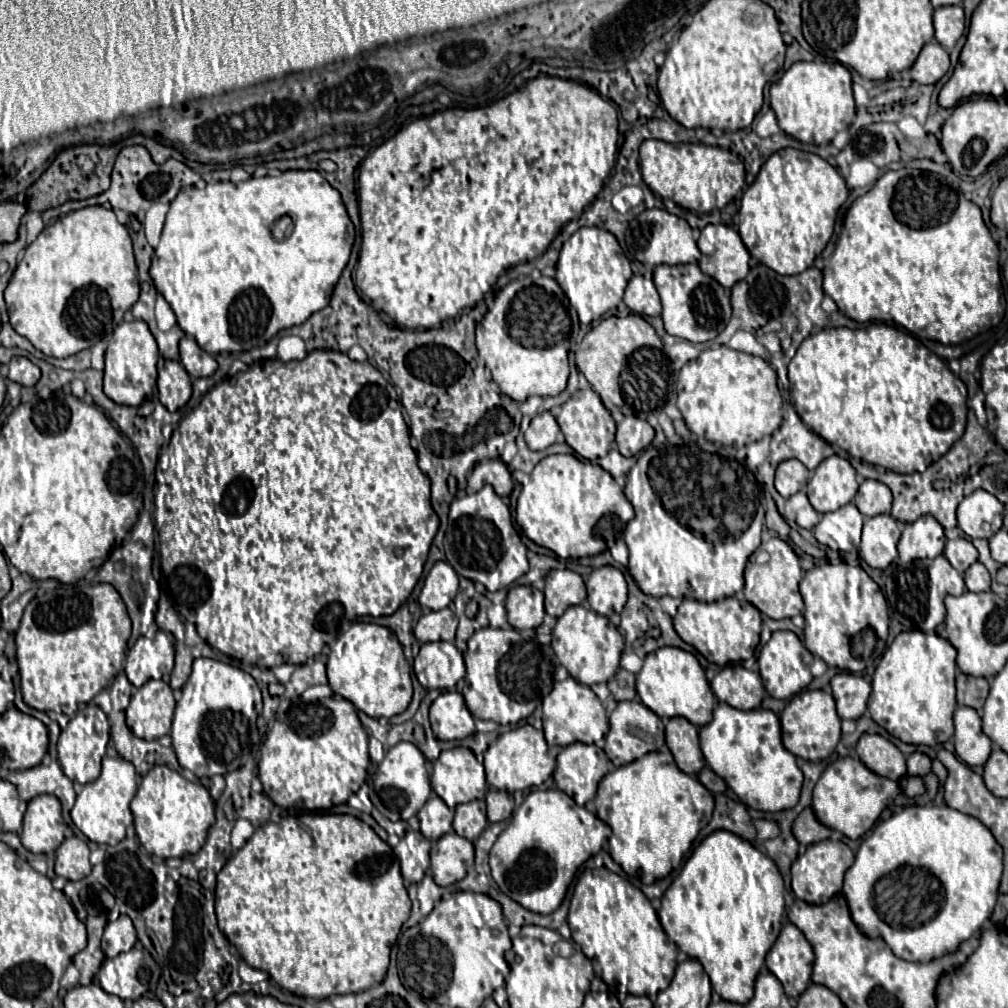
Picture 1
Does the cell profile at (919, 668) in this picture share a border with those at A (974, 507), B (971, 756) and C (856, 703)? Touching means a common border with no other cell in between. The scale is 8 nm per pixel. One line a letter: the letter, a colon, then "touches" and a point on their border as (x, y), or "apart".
A: apart
B: touches (953, 722)
C: touches (869, 696)

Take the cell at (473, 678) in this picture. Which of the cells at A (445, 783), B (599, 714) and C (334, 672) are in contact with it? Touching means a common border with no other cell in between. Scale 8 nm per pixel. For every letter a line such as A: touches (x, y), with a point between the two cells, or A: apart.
A: apart
B: touches (547, 694)
C: apart

